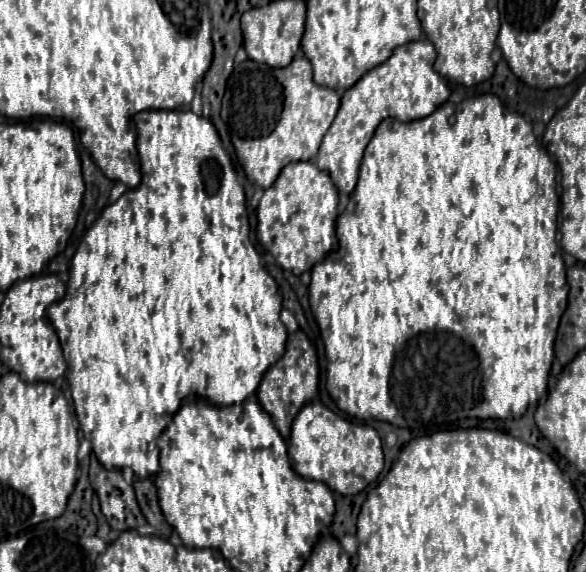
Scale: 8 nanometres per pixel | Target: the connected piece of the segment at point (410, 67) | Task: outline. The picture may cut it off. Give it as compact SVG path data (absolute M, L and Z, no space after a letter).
M427 38L413 40L397 46L383 64L369 70L357 84L345 90L339 112L327 130L315 158L319 168L331 172L331 180L335 180L335 186L343 194L351 194L355 190L363 148L379 126L379 120L387 116L395 116L399 120L415 120L419 116L427 116L427 112L435 112L435 108L439 108L439 104L449 98L447 82L433 70L433 62L433 44Z

